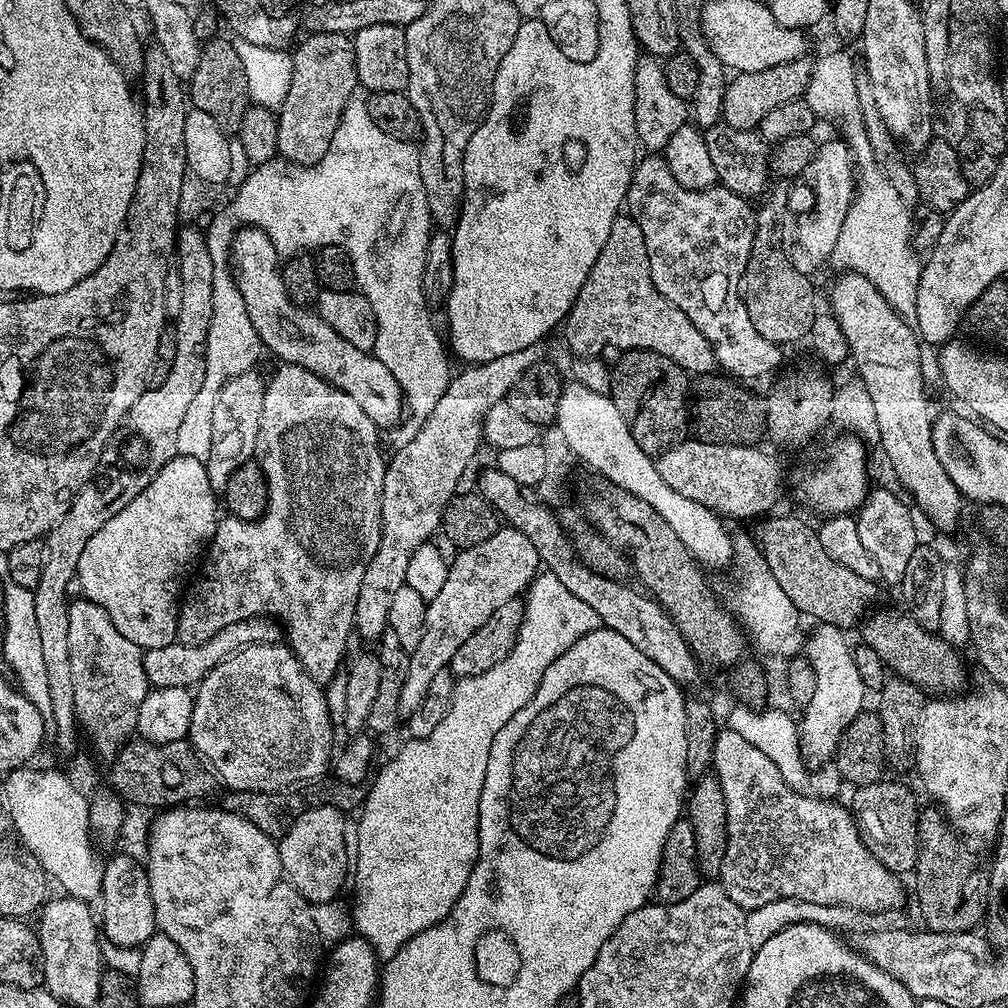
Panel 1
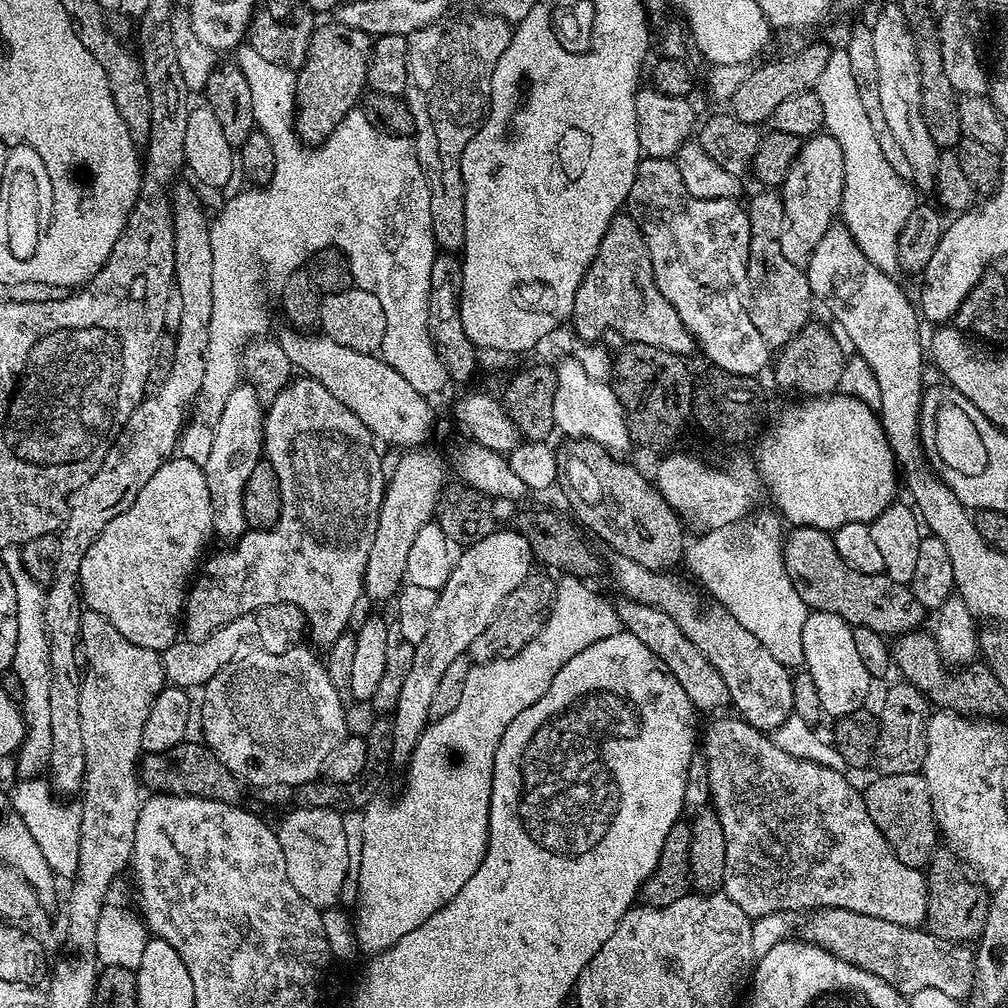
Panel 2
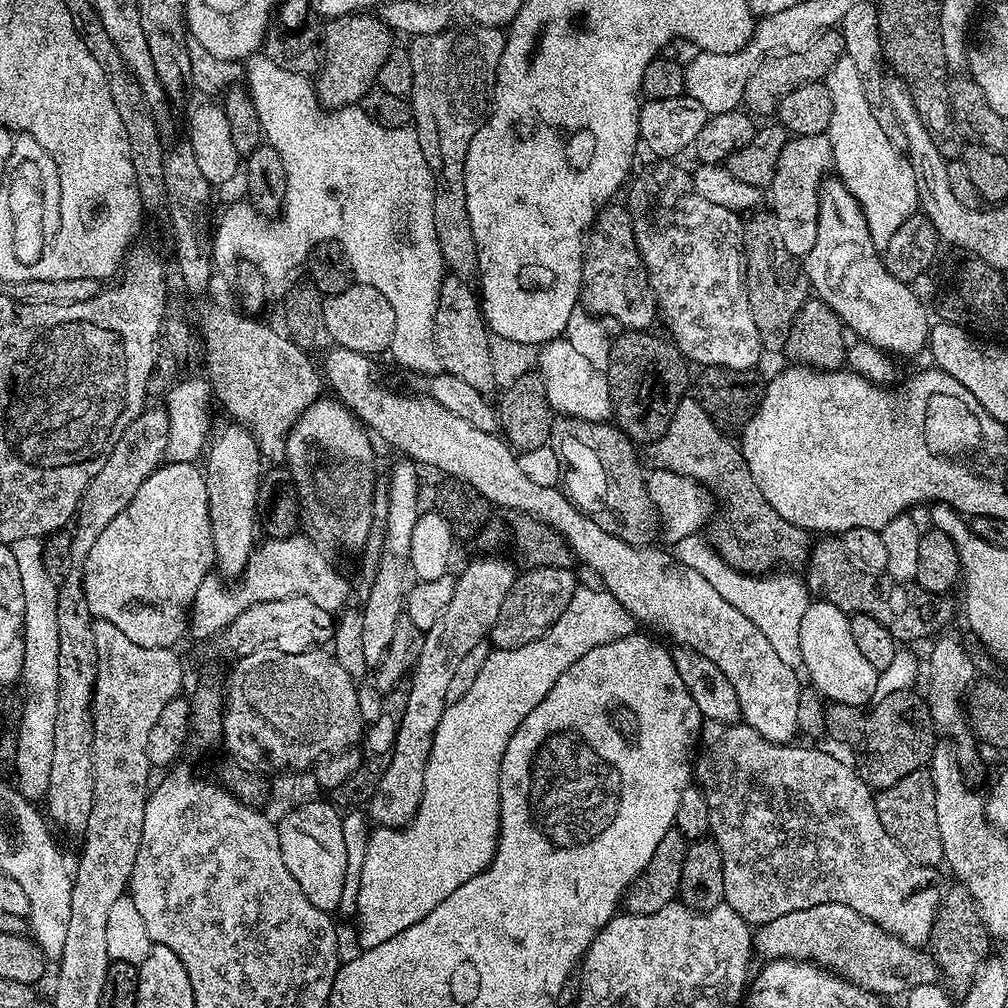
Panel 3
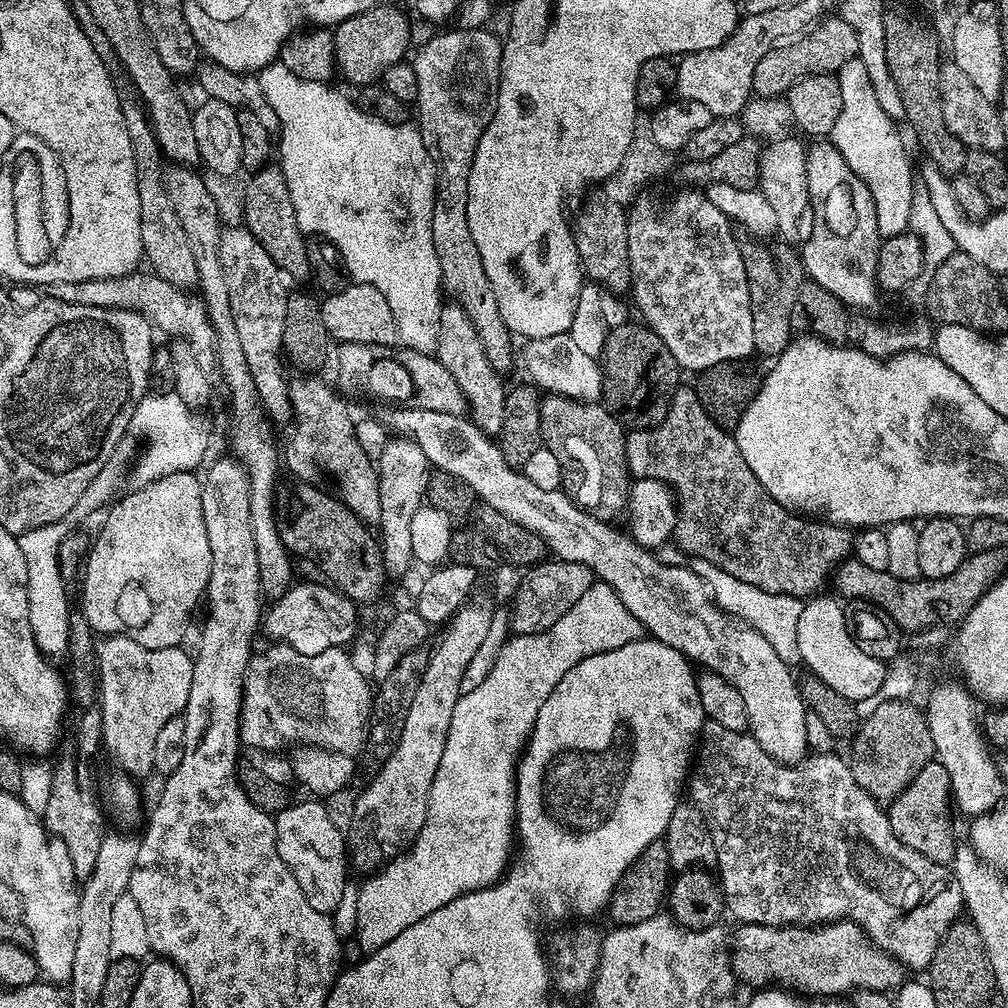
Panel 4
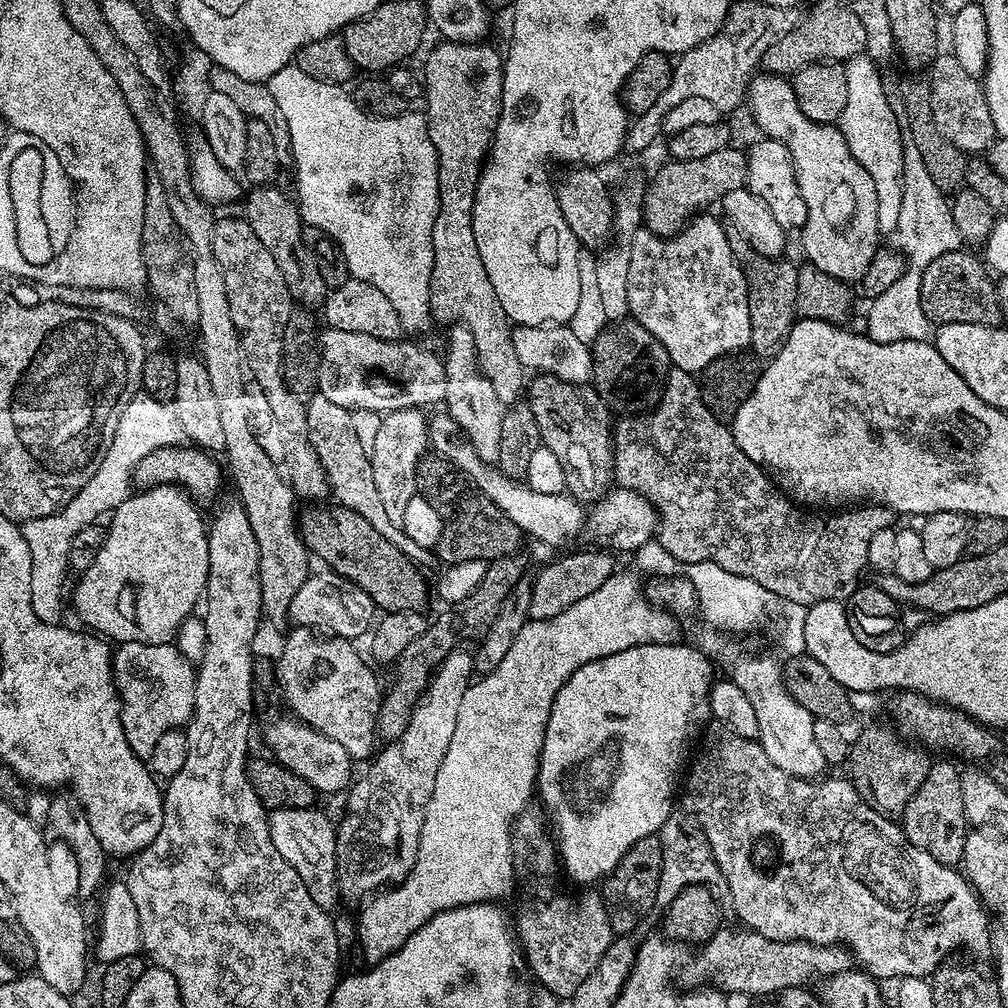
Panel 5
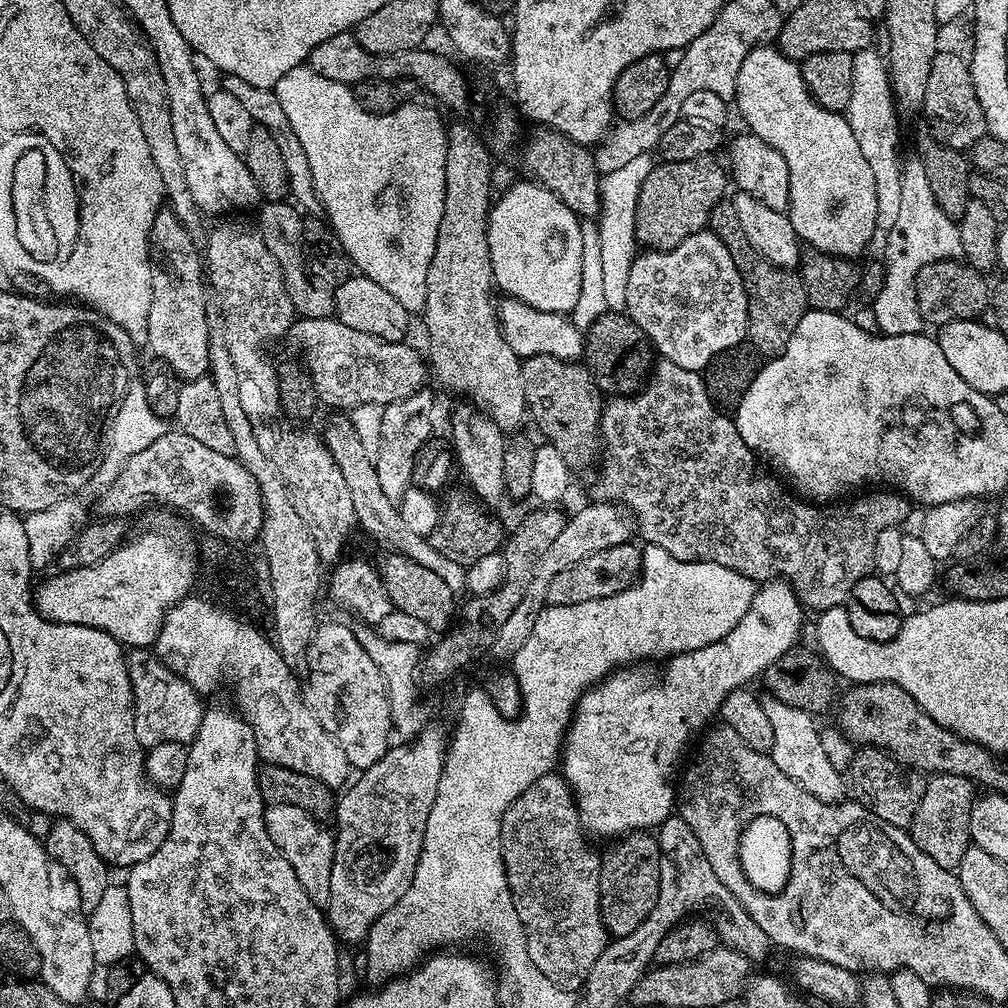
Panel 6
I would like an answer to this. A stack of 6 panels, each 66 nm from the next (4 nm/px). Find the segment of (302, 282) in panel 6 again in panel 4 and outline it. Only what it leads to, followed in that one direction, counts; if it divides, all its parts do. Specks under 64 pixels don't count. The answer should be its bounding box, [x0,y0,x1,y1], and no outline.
[243,166,310,280]

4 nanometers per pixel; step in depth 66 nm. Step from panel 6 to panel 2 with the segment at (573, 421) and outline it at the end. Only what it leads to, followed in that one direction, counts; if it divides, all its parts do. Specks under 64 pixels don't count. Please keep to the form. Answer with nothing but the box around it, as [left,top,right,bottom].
[558,440,686,572]

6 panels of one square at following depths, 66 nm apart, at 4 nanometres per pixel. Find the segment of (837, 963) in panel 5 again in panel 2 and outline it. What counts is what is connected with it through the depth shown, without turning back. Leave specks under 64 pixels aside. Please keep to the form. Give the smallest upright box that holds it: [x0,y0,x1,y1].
[803,906,975,1001]

